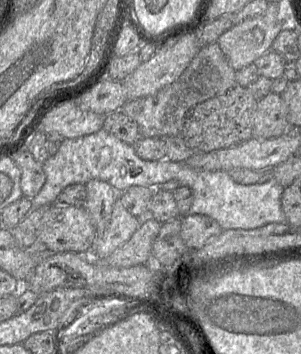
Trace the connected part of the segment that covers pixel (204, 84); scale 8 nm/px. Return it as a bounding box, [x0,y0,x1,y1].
[121,42,236,137]

